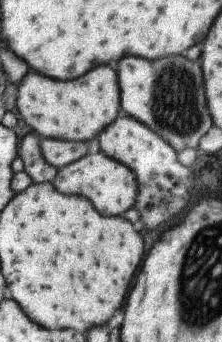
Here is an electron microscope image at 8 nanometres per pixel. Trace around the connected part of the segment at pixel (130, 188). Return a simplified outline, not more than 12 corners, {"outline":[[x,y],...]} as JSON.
{"outline":[[99,151],[59,167],[61,194],[119,216],[138,189],[131,170]]}

